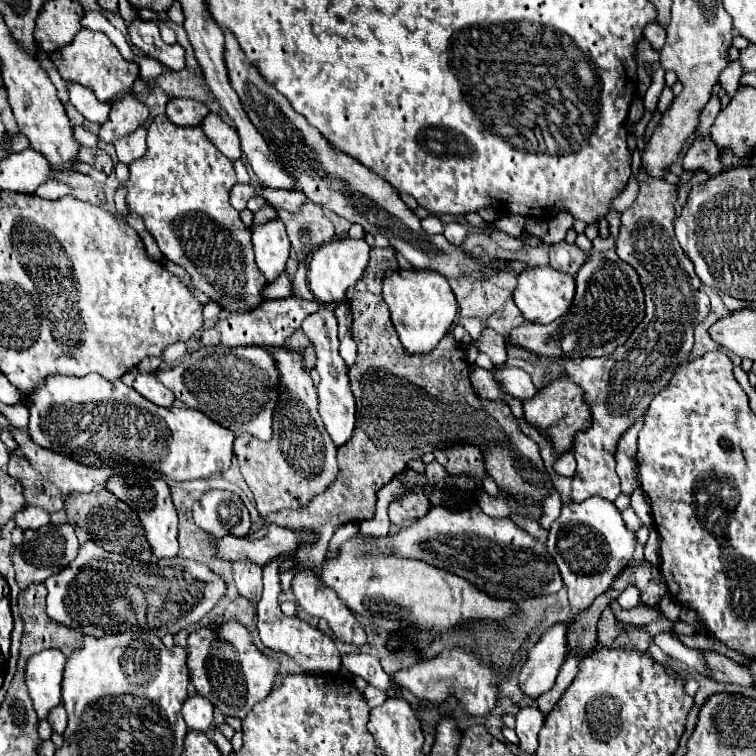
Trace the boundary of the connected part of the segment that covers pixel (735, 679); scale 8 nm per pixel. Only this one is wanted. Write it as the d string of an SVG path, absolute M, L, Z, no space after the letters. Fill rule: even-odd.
M701 651L705 659L707 677L713 681L725 681L725 683L737 683L743 687L753 687L751 673L745 669L745 665L731 661L725 655L719 655L715 651Z

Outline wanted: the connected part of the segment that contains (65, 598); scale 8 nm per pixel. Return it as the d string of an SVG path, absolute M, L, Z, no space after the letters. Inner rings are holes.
M87 541L85 545L79 547L79 555L71 561L71 565L67 565L67 569L63 569L61 573L57 573L57 575L53 575L53 577L49 577L49 579L45 581L45 587L47 587L47 615L49 615L53 621L59 621L61 625L67 625L67 627L71 627L71 629L81 631L83 635L105 637L105 635L111 635L111 633L133 631L133 629L137 627L137 631L151 631L151 633L163 637L163 635L167 635L167 633L175 635L175 633L179 633L179 631L185 629L185 627L193 627L193 625L197 625L199 619L203 619L203 617L205 617L205 615L207 615L207 613L209 613L209 611L211 611L221 599L225 599L225 595L227 595L227 583L225 583L225 579L223 579L221 575L213 573L213 571L211 571L207 565L203 565L203 563L197 563L197 561L191 561L191 559L183 559L183 557L155 559L155 557L151 557L149 547L147 547L145 557L147 557L147 559L143 561L143 559L127 557L127 555L123 555L123 553L111 553L111 551L105 551L103 547L99 547L97 543Z

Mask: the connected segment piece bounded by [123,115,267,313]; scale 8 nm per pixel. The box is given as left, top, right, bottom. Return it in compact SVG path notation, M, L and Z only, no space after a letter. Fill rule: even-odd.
M157 115L149 127L147 153L129 165L129 179L123 185L127 191L125 203L129 213L143 219L145 229L157 241L163 257L183 267L191 275L193 289L205 293L229 313L257 309L265 301L263 291L267 287L267 279L259 273L253 259L251 231L243 225L239 211L229 203L229 193L235 183L233 161L209 141L201 127L179 127L165 115Z

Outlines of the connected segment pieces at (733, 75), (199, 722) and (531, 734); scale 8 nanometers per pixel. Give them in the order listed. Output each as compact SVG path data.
M733 61L733 63L729 63L725 69L723 69L723 73L719 73L719 87L721 87L721 91L723 91L723 95L729 99L733 93L735 93L735 89L739 87L739 79L741 79L741 65L739 65L739 61Z
M193 695L183 703L183 717L189 729L207 733L213 727L213 705L201 695Z
M523 707L519 713L517 713L517 737L519 737L519 747L523 751L529 751L533 753L537 749L537 735L539 735L539 729L543 727L543 713L537 709L537 707Z

